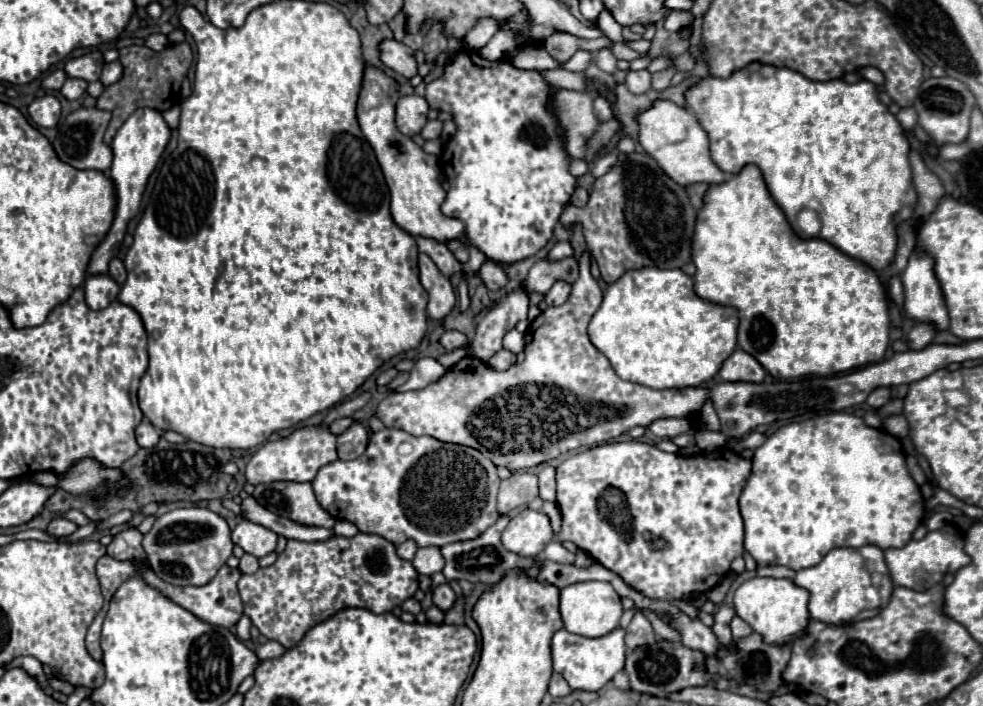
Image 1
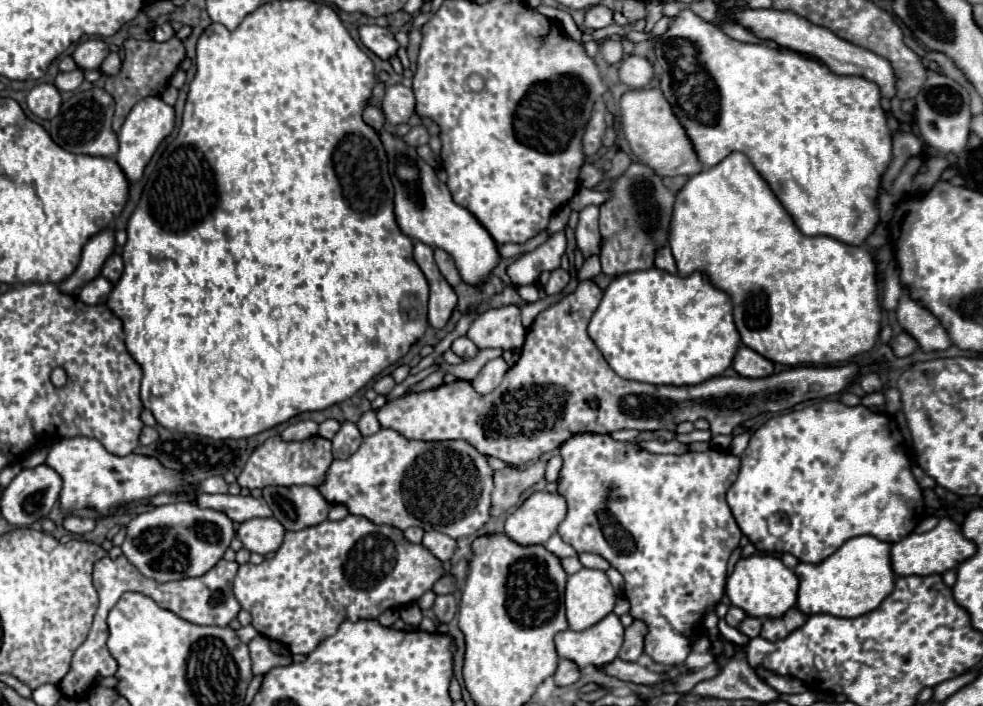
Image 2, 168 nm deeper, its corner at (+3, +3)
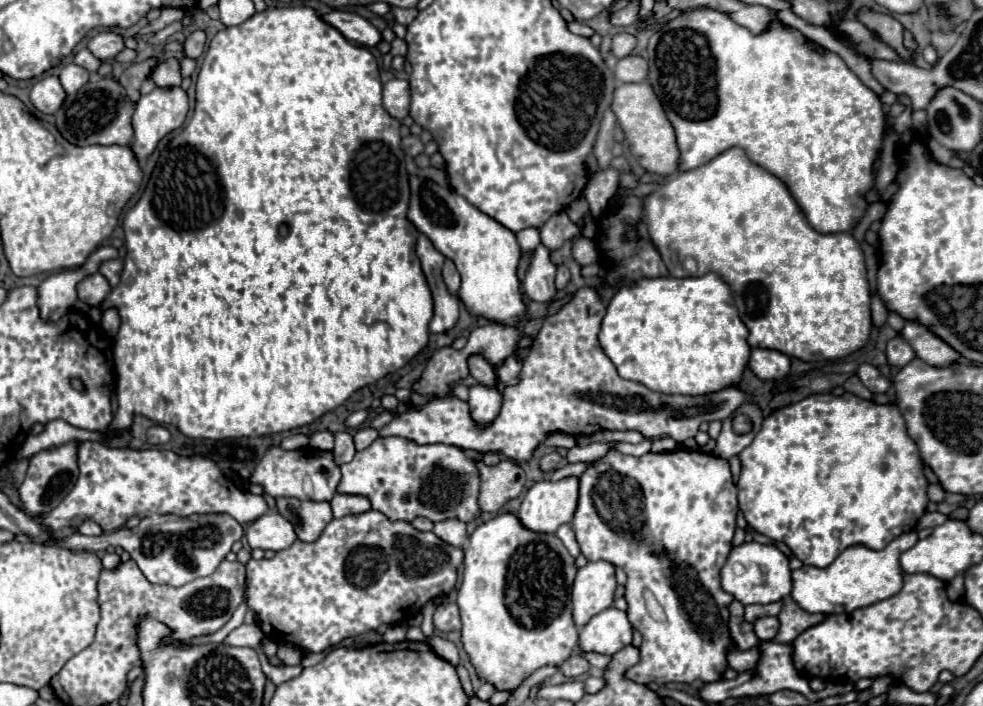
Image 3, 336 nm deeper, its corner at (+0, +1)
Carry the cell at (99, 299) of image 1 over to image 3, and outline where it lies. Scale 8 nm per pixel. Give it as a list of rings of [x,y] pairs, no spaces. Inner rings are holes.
[[[91,274],[87,276],[83,282],[79,282],[77,286],[77,294],[79,294],[79,300],[85,302],[87,306],[99,306],[103,302],[103,298],[109,294],[111,286],[109,282],[99,274]]]

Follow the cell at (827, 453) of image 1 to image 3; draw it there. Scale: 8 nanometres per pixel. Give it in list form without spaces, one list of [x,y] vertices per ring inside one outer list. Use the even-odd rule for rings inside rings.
[[[845,392],[839,398],[833,394],[807,396],[797,404],[791,404],[783,410],[773,412],[769,418],[763,420],[759,434],[739,454],[739,458],[741,458],[741,476],[739,476],[739,484],[737,484],[739,486],[739,508],[745,516],[747,524],[753,530],[757,530],[759,534],[769,536],[771,540],[785,542],[803,564],[811,564],[817,568],[827,568],[845,548],[855,546],[855,544],[863,544],[863,546],[869,546],[873,550],[883,550],[889,542],[893,542],[903,532],[915,530],[915,526],[917,526],[919,518],[925,514],[925,508],[929,502],[927,500],[927,478],[923,476],[921,456],[919,456],[919,450],[913,444],[911,436],[907,434],[905,420],[903,420],[899,408],[895,404],[875,404],[871,400],[857,398],[855,394],[849,394],[849,392]]]

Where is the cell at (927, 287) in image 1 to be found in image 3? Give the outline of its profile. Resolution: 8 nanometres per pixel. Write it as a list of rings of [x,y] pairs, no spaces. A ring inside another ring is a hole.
[[[907,320],[901,330],[901,336],[911,344],[917,358],[925,360],[931,366],[949,366],[959,358],[957,350],[949,348],[945,340],[941,340],[937,334],[933,334],[919,322]]]

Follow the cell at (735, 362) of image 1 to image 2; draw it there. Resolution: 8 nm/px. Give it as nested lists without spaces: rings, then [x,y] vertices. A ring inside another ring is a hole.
[[[740,346],[734,356],[734,370],[746,378],[764,378],[774,372],[774,362],[760,356],[748,346]]]

